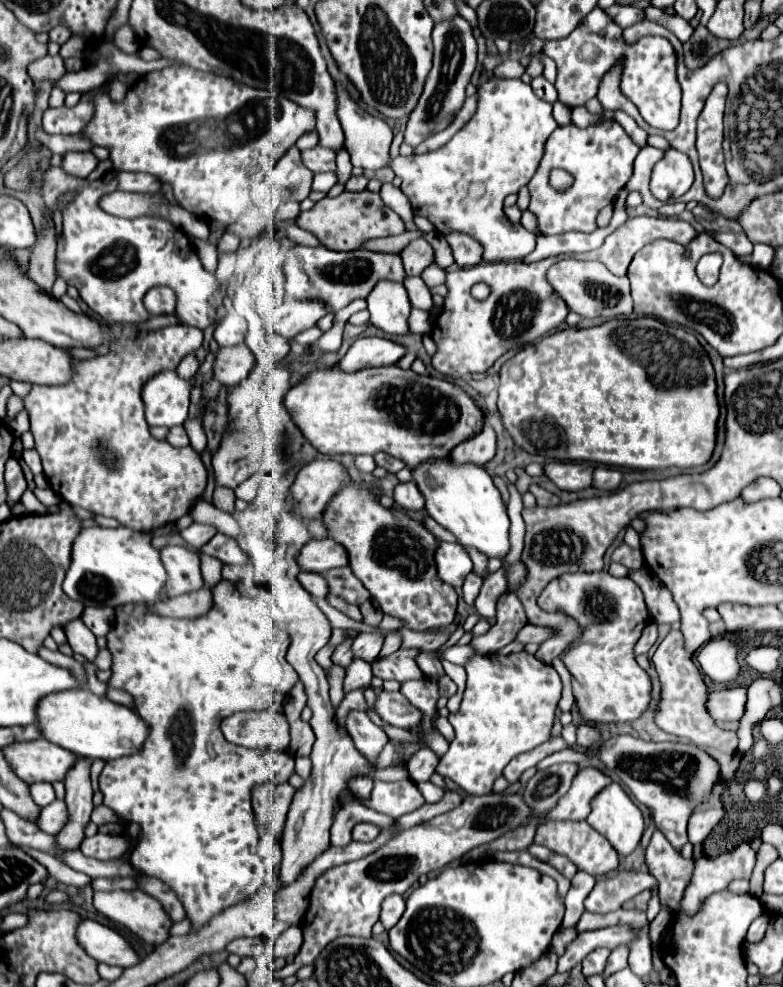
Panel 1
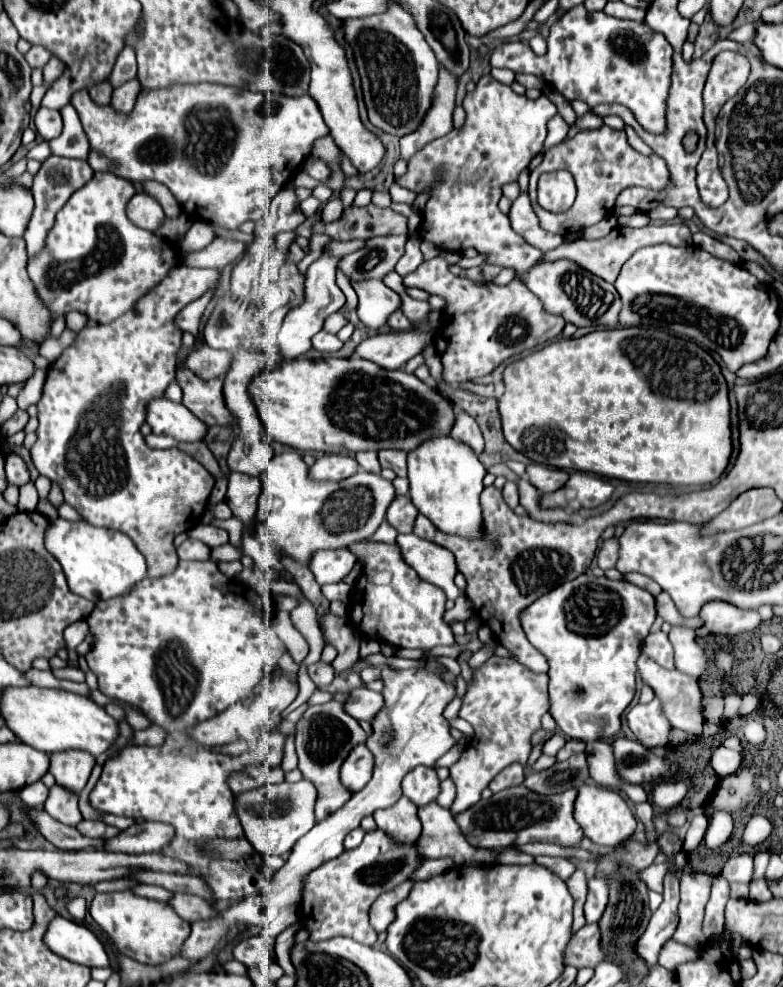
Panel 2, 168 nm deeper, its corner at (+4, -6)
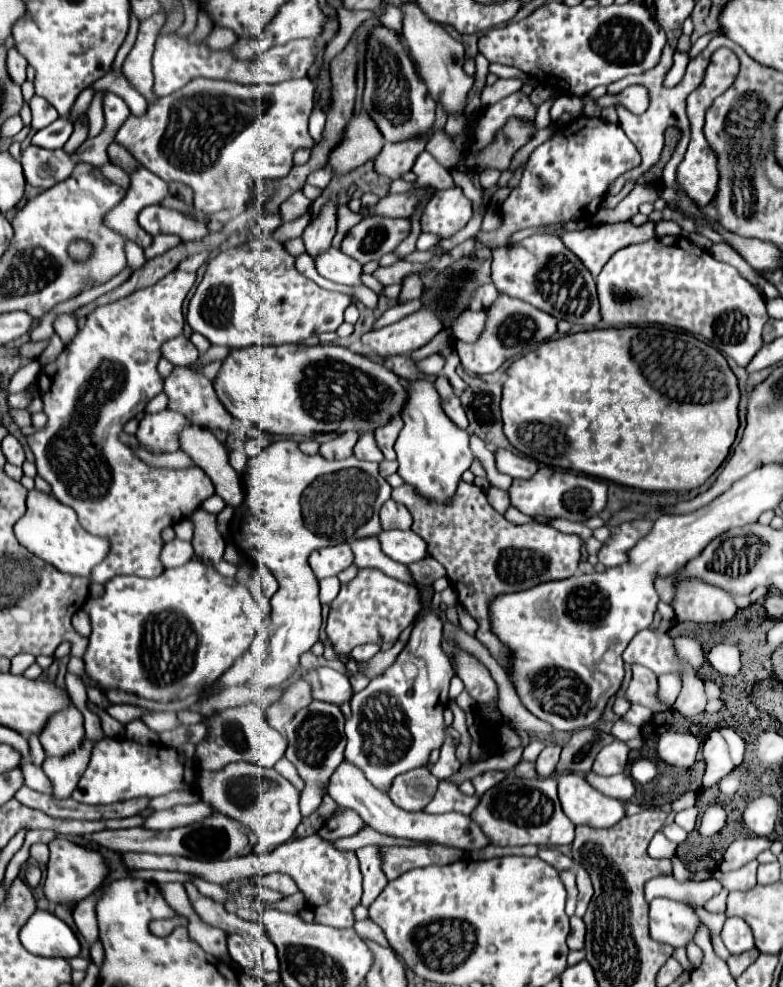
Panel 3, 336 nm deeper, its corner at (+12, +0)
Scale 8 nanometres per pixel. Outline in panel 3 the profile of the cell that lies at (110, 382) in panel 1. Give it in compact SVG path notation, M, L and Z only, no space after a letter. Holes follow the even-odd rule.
M174 270L154 286L142 288L122 300L96 308L88 316L84 328L78 330L74 340L56 358L56 362L48 364L38 374L38 390L42 394L44 412L48 416L46 428L28 436L28 444L36 456L38 474L50 484L52 494L62 504L76 510L84 530L110 542L106 558L92 568L92 582L106 584L108 578L114 578L118 574L134 574L144 578L162 574L162 528L184 520L214 492L210 478L200 468L190 466L182 470L168 470L148 466L138 460L126 444L118 440L122 426L136 414L144 412L148 400L162 392L162 378L156 372L156 364L160 360L160 346L162 342L182 332L182 302L190 292L194 280L196 274ZM136 354L144 354L144 358L140 360L136 358Z

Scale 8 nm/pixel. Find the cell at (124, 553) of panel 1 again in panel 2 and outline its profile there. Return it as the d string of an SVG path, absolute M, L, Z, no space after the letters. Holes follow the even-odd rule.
M58 518L50 522L44 542L48 552L52 552L52 556L56 556L56 560L64 568L70 592L90 602L126 596L140 580L148 578L144 556L124 532L96 528L88 522L68 522Z

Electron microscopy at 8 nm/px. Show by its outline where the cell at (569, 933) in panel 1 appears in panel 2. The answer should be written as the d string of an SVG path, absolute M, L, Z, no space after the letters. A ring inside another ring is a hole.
M584 924L564 950L564 964L574 968L596 968L604 960L598 924Z

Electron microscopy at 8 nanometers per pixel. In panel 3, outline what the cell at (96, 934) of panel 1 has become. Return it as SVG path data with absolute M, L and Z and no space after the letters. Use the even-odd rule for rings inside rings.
M36 910L20 928L20 944L34 956L72 958L80 954L76 934L46 910Z

